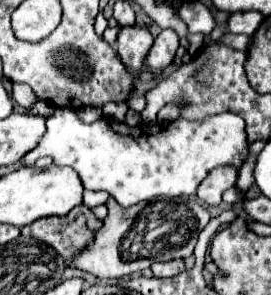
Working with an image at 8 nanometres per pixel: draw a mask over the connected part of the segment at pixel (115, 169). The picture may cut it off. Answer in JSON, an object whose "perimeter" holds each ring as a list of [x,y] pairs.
{"perimeter":[[[55,108],[55,114],[47,118],[47,134],[43,142],[35,146],[21,158],[23,166],[33,166],[37,158],[51,156],[57,166],[71,166],[81,176],[83,186],[87,190],[105,190],[109,192],[121,206],[133,206],[143,200],[151,200],[155,196],[191,196],[195,194],[201,180],[221,164],[235,164],[241,169],[247,160],[249,145],[245,132],[245,121],[237,114],[217,114],[205,118],[203,122],[191,122],[185,118],[177,118],[171,124],[139,124],[129,128],[127,124],[119,124],[117,120],[97,120],[93,124],[85,124],[77,118],[75,110]]]}

